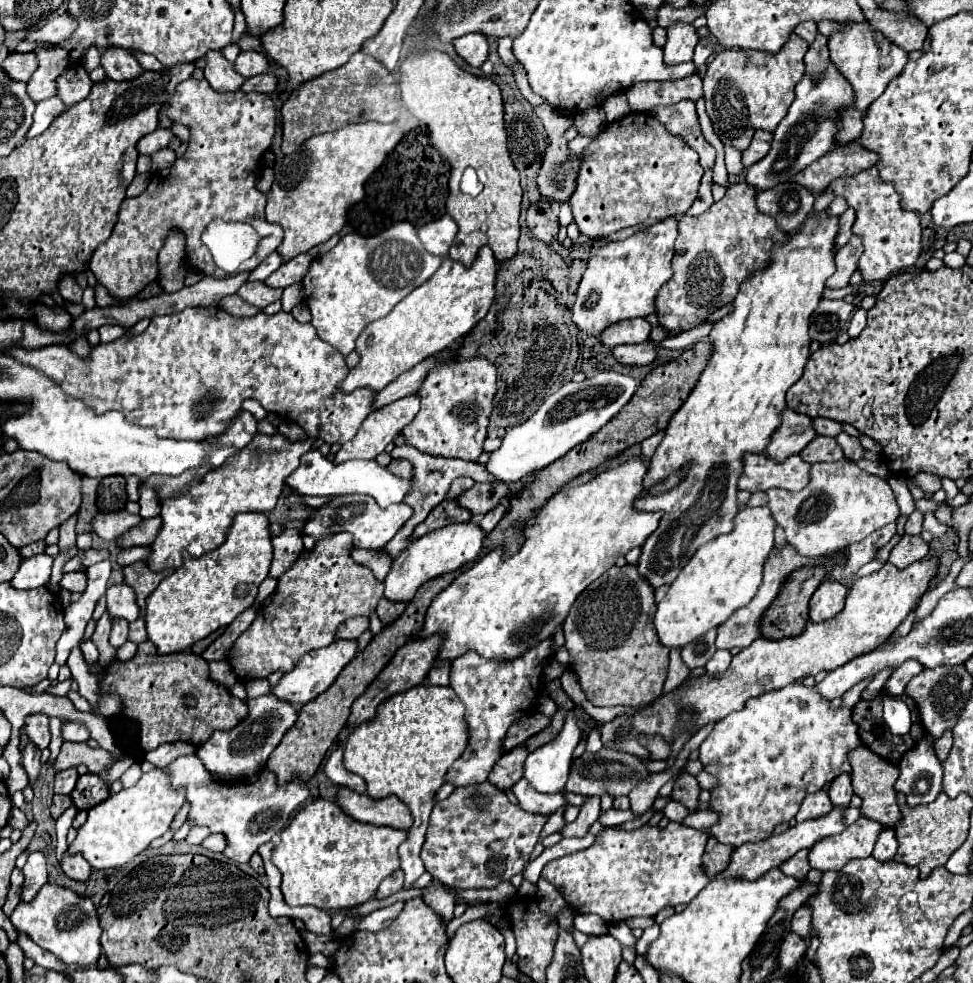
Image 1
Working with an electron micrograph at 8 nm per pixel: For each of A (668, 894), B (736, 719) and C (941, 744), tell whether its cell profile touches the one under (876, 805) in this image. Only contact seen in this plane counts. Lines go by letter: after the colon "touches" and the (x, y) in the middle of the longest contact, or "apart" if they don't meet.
A: apart
B: touches (848, 757)
C: apart

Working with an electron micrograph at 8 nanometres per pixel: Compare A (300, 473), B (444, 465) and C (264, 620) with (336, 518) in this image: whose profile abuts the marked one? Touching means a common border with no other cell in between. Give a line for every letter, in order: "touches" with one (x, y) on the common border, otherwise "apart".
A: touches (370, 496)
B: touches (403, 524)
C: touches (339, 532)

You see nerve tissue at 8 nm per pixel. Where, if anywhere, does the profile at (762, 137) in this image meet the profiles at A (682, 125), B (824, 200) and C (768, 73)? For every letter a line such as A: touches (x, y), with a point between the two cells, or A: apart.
A: apart
B: apart
C: touches (754, 133)

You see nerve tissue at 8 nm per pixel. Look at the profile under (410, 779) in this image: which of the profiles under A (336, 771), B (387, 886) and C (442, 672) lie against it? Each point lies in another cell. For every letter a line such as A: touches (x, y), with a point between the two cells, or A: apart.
A: touches (352, 770)
B: touches (404, 877)
C: touches (436, 684)

